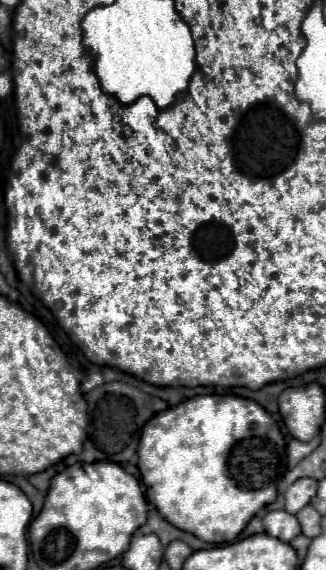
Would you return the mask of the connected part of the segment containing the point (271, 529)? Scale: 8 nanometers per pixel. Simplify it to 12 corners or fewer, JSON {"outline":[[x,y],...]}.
{"outline":[[269,511],[263,527],[269,535],[289,543],[301,533],[295,515]]}

